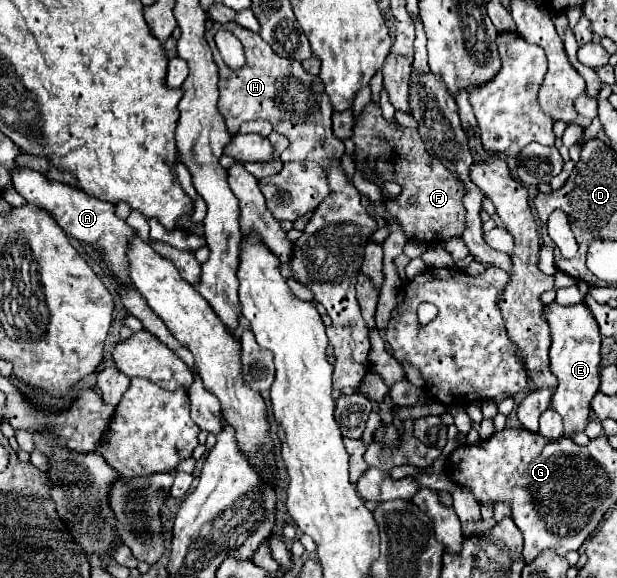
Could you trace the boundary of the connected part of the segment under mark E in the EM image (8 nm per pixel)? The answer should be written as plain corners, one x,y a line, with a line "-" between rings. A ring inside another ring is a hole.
557,302
547,304
543,310
549,326
551,326
551,372
557,376
557,390
551,400
551,408
563,418
565,436
573,436
575,432
583,432
589,424
591,414
591,398
599,392
601,386
601,334
595,326
595,318
591,318
591,310
583,304
575,306
559,306

